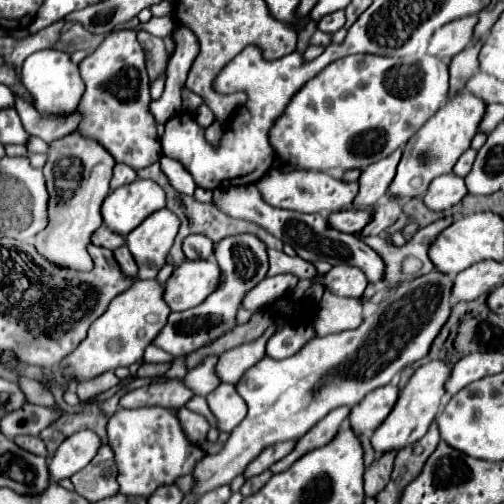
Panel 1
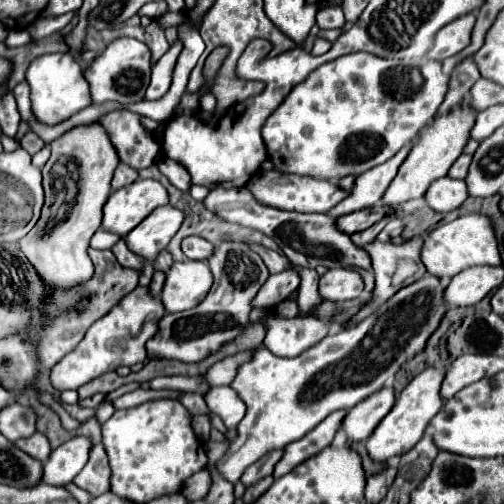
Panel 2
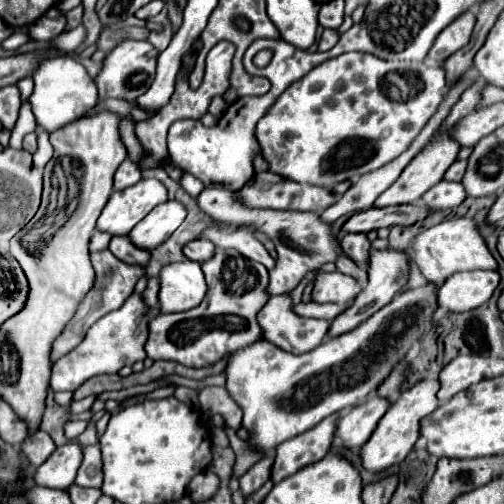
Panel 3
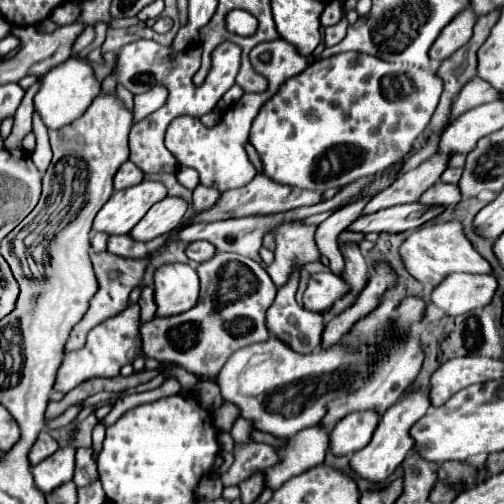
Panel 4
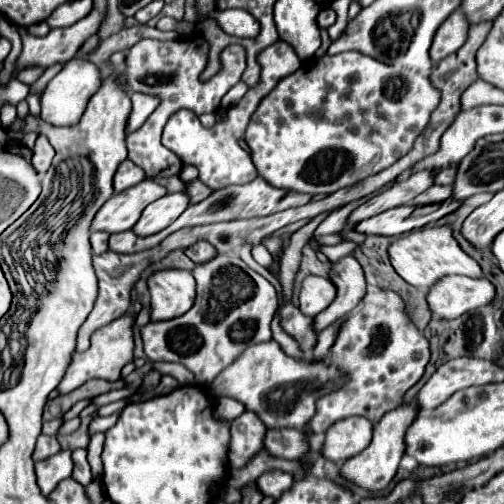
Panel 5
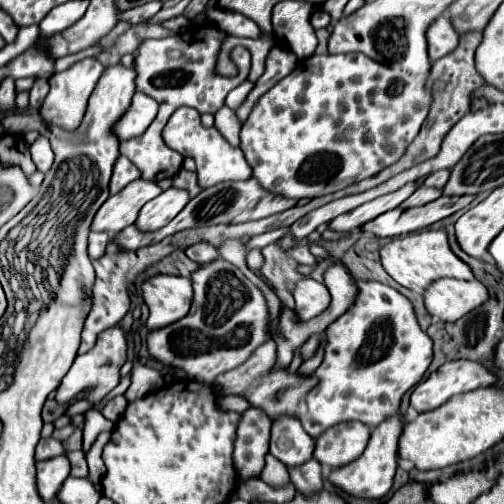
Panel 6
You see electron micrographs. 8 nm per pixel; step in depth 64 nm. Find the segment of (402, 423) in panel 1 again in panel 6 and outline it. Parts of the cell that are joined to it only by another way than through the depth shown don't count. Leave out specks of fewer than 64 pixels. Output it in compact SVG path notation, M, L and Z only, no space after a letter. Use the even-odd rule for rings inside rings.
M388 418L384 420L384 424L380 424L380 428L376 428L376 432L372 432L370 442L366 446L366 450L362 452L360 458L356 458L352 464L346 464L342 468L336 468L330 472L328 480L330 484L334 484L336 488L340 488L342 492L354 496L354 498L362 498L362 500L380 500L384 498L390 488L392 488L392 478L398 466L398 436L402 430L402 422L398 418Z

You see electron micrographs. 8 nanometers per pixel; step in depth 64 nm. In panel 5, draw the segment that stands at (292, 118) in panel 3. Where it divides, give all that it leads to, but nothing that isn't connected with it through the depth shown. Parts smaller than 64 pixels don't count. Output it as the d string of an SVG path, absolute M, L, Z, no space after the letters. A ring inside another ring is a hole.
M360 52L316 56L304 62L294 74L280 80L258 104L244 132L244 140L250 148L258 176L274 188L310 196L332 194L392 166L410 152L416 136L424 130L432 110L438 106L438 100L440 92L432 88L426 76L414 70L394 68Z

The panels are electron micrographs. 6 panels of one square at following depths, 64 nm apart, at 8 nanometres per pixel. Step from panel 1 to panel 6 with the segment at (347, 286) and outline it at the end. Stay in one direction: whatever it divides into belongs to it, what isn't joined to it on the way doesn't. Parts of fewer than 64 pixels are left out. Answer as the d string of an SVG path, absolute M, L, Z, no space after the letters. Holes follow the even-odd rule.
M302 278L294 288L296 314L300 320L312 320L330 306L330 292L322 282L314 278Z

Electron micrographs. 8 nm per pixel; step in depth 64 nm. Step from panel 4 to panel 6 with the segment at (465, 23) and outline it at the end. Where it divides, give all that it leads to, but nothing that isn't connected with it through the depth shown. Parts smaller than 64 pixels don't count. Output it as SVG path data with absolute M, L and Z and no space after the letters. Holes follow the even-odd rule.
M446 16L436 18L428 26L426 40L428 40L428 56L432 62L450 54L458 46L458 34L454 32L454 28L450 26L450 20Z

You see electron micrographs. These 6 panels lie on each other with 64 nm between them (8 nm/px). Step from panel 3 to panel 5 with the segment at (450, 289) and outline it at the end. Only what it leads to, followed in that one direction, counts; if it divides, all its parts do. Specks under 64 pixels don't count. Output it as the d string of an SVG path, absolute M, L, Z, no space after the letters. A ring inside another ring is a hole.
M444 276L428 290L428 306L436 318L454 320L486 306L494 298L494 286L486 278Z

